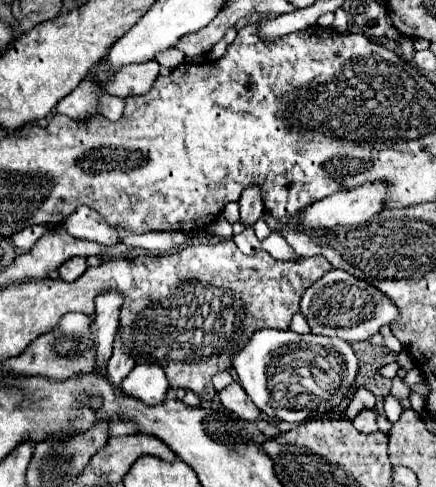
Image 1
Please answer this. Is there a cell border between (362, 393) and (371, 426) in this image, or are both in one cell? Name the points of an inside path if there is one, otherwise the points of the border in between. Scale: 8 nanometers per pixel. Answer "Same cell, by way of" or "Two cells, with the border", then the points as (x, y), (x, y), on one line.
Two cells, with the border (352, 421), (354, 420), (354, 417), (357, 417), (357, 414), (359, 412), (362, 412), (363, 410), (378, 410)

